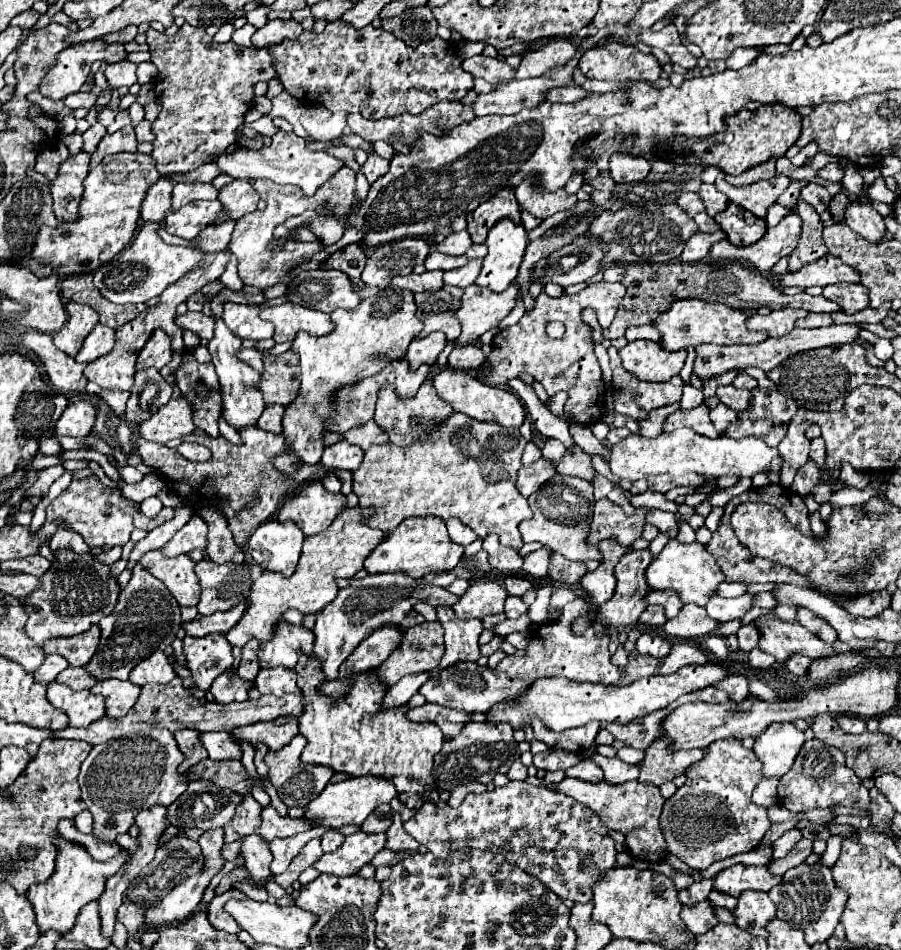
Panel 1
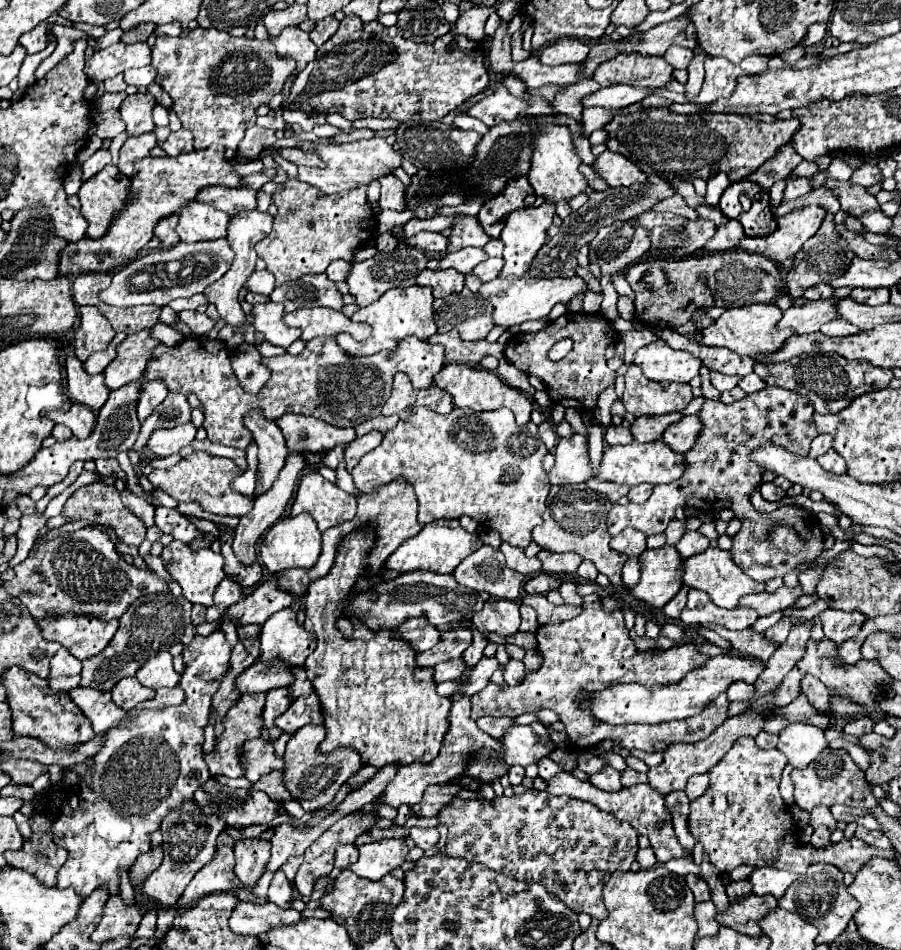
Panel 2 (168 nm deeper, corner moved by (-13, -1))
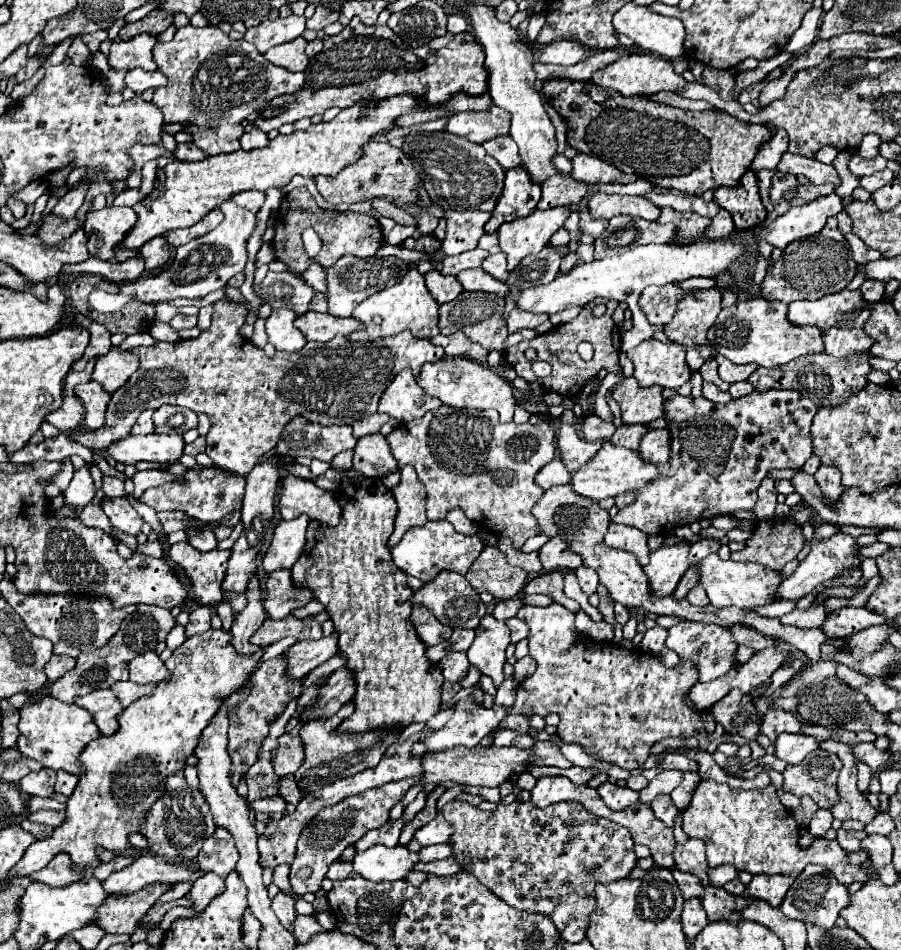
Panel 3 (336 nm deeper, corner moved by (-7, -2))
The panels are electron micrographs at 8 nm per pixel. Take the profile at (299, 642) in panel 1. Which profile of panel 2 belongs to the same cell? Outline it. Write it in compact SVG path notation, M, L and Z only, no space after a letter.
M290 607L278 611L262 625L260 661L282 659L288 665L302 665L314 647L316 637L298 625Z

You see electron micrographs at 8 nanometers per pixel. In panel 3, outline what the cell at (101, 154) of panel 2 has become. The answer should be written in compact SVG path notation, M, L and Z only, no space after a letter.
M80 184L80 186L76 186L74 190L68 190L68 194L66 194L64 198L60 198L60 202L54 206L52 214L58 216L60 220L70 220L70 218L74 218L76 212L78 212L78 208L80 208L82 202L84 202L86 192L88 192L88 186L86 186L86 184Z

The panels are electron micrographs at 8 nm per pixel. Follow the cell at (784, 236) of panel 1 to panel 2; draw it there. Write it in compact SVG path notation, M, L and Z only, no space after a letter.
M804 207L778 219L778 229L766 237L744 237L738 245L744 251L760 253L774 263L794 259L800 247L816 235L826 211L822 207Z

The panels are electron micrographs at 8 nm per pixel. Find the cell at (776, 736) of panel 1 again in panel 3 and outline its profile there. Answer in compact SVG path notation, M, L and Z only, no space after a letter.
M780 734L776 738L776 756L788 764L800 764L806 754L820 748L818 740L804 734Z

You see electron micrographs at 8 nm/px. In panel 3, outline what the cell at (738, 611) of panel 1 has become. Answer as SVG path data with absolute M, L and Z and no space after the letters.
M834 534L830 540L824 540L824 542L816 542L812 540L812 550L810 554L798 564L798 568L794 570L794 574L790 574L780 590L778 590L778 596L780 600L800 600L802 596L806 596L810 590L814 590L818 584L830 580L830 578L836 578L838 574L842 574L844 570L852 568L852 566L860 566L862 560L858 558L858 546L856 546L856 538L848 536L848 534Z

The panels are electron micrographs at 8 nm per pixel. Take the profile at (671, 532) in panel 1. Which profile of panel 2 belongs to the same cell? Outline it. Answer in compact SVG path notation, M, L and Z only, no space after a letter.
M684 531L684 535L680 537L680 541L676 543L676 549L682 557L688 557L692 553L700 553L704 551L704 547L708 547L708 539L704 535L700 535L698 531Z

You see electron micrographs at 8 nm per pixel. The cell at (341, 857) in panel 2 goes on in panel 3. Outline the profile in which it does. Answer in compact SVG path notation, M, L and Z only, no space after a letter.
M336 860L336 862L330 866L330 870L326 872L326 878L330 878L330 880L342 880L342 878L346 878L350 872L352 872L352 864L350 864L350 862L340 862L340 860Z

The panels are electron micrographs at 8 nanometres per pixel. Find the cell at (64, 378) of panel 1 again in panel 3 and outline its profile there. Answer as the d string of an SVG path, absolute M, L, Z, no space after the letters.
M90 380L76 388L76 396L82 400L82 406L84 406L84 426L88 430L102 428L106 420L104 414L110 402L110 394L106 394L106 390L100 384Z

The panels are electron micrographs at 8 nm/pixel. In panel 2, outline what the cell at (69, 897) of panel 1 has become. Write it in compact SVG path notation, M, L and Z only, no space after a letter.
M216 629L208 637L196 635L186 645L182 659L186 669L178 685L184 689L186 701L180 707L136 711L132 719L126 717L112 727L104 735L104 749L94 755L92 783L82 787L80 809L70 817L62 815L54 821L54 841L68 849L67 861L58 872L57 888L72 887L84 899L100 887L108 887L108 895L118 895L120 871L128 871L136 857L150 849L148 835L160 827L170 811L180 809L210 779L202 757L204 727L212 695L220 687L224 671L228 671L230 645L224 633Z

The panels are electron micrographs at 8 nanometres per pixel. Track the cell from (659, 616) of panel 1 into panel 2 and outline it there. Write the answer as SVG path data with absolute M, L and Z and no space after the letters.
M682 587L682 591L670 603L664 605L662 611L666 613L666 617L672 617L672 619L680 617L680 611L686 607L686 591L688 591L688 587Z

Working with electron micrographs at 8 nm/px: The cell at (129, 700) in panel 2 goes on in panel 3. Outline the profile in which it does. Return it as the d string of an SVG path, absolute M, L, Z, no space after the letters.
M126 680L126 682L114 684L114 686L112 686L112 692L114 692L116 698L120 700L120 704L126 708L126 706L130 706L134 700L152 694L154 688L156 688L154 684L136 684L136 682Z

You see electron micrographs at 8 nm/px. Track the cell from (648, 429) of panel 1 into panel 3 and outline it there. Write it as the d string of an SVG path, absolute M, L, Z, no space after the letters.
M622 424L616 432L614 432L614 436L612 436L612 444L614 446L624 446L624 448L630 448L630 450L638 450L638 446L640 446L640 438L646 434L648 430L646 430L646 426L642 426L642 424Z

